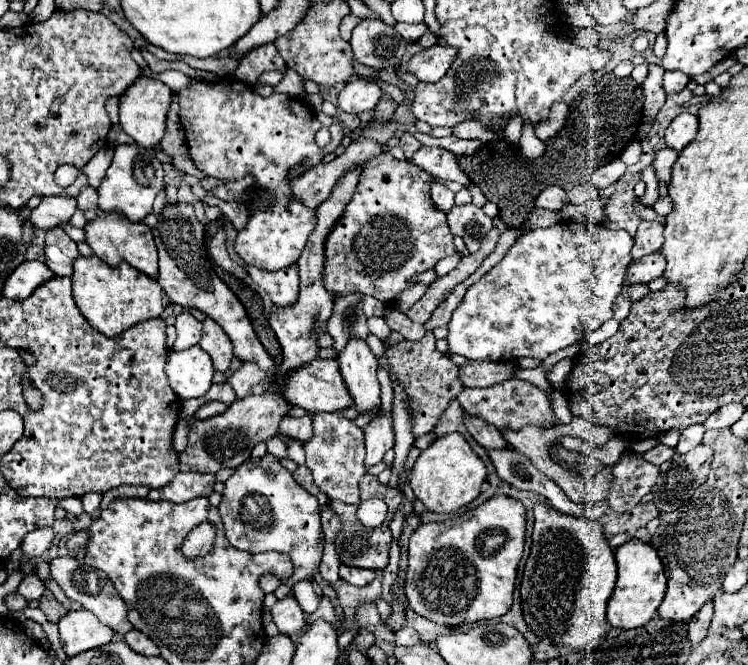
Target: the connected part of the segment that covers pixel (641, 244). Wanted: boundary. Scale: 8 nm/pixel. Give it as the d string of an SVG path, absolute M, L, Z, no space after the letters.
M641 222L635 234L635 246L631 250L633 260L657 252L663 246L663 224L661 222Z

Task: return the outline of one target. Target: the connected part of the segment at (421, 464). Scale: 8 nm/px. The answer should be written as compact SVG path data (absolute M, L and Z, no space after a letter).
M453 432L437 438L429 444L427 450L419 454L409 476L409 486L415 498L421 500L429 512L447 514L473 502L481 494L481 484L485 482L485 476L487 470L483 460L471 450L467 440L459 432Z

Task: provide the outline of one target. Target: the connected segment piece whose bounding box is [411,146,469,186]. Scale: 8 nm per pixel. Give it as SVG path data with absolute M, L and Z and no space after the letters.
M423 146L415 152L411 162L417 164L419 168L423 168L425 172L433 174L439 180L455 180L455 182L461 182L463 186L469 186L467 174L459 168L455 156L449 150Z

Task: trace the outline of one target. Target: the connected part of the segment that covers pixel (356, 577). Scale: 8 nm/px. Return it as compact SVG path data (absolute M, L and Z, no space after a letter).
M341 566L341 578L353 586L365 586L375 580L375 570L363 570L363 568L349 568Z

